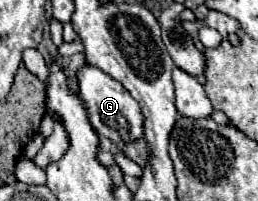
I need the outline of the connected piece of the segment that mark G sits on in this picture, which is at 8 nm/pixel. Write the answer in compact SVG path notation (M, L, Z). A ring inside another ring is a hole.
M89 64L83 70L79 70L79 94L81 94L83 102L87 104L89 120L93 124L93 128L101 136L109 138L117 146L141 140L145 136L143 134L145 118L143 118L139 102L115 78L111 78L103 70L99 70L95 66L89 66Z

